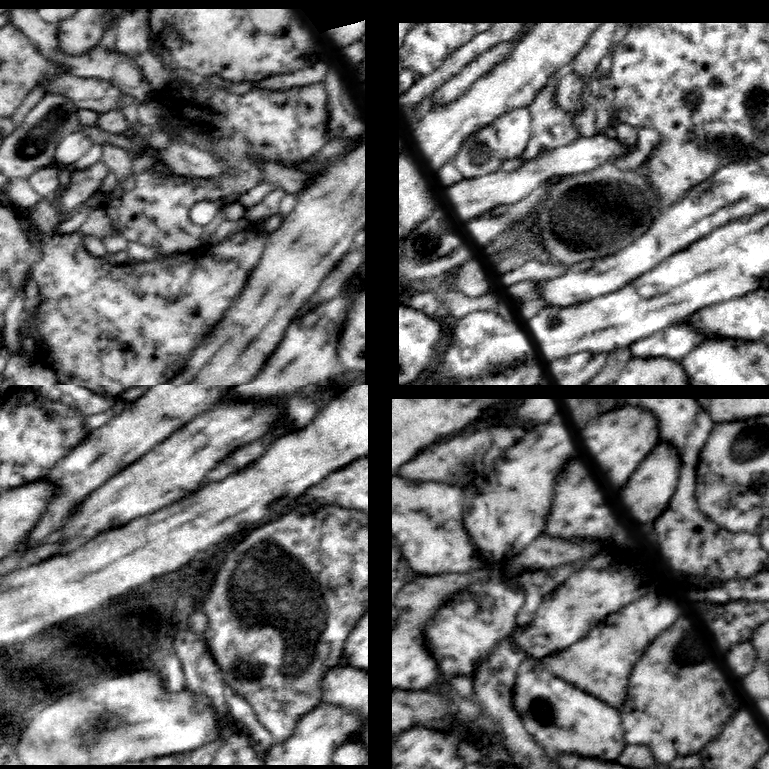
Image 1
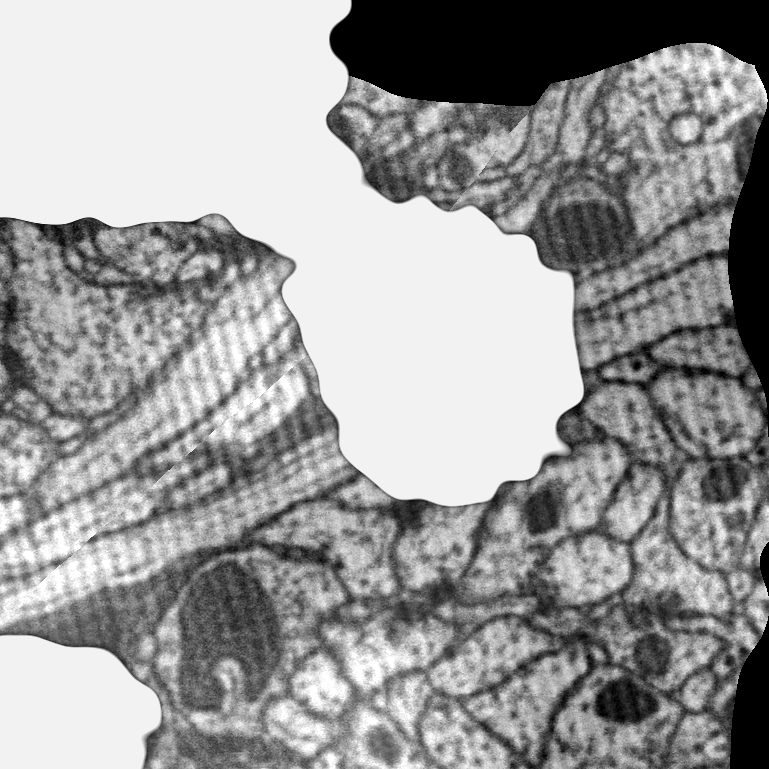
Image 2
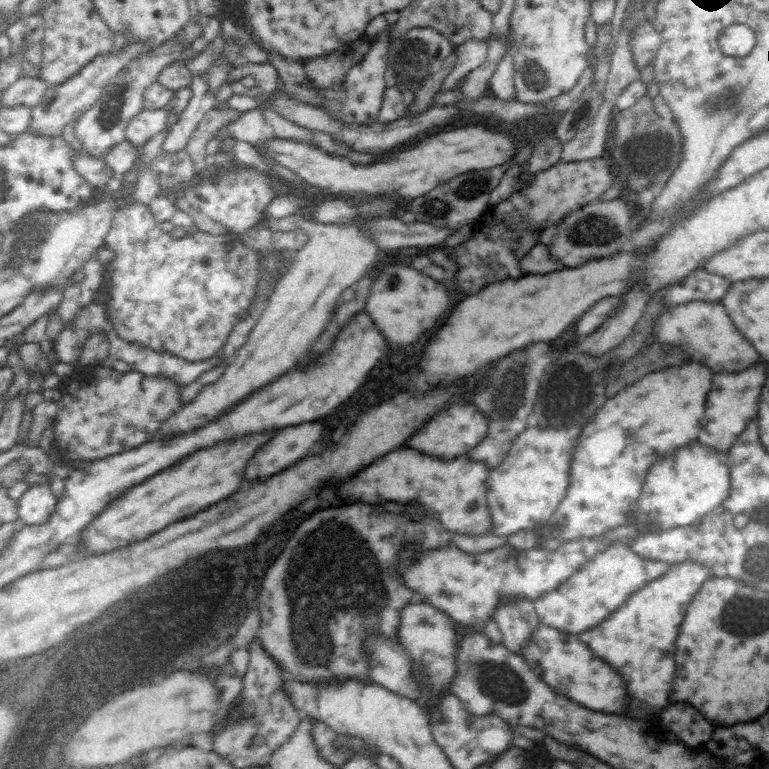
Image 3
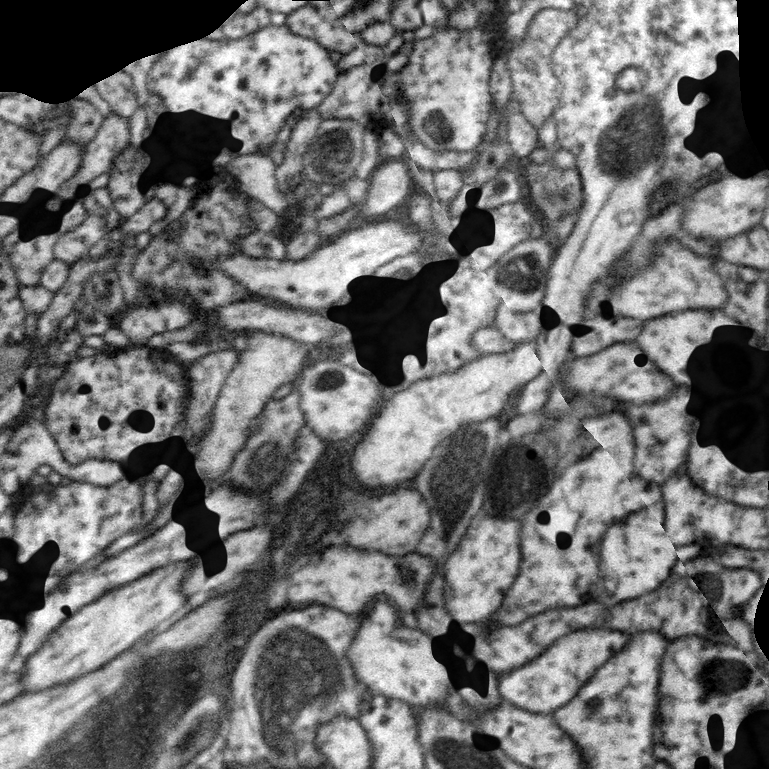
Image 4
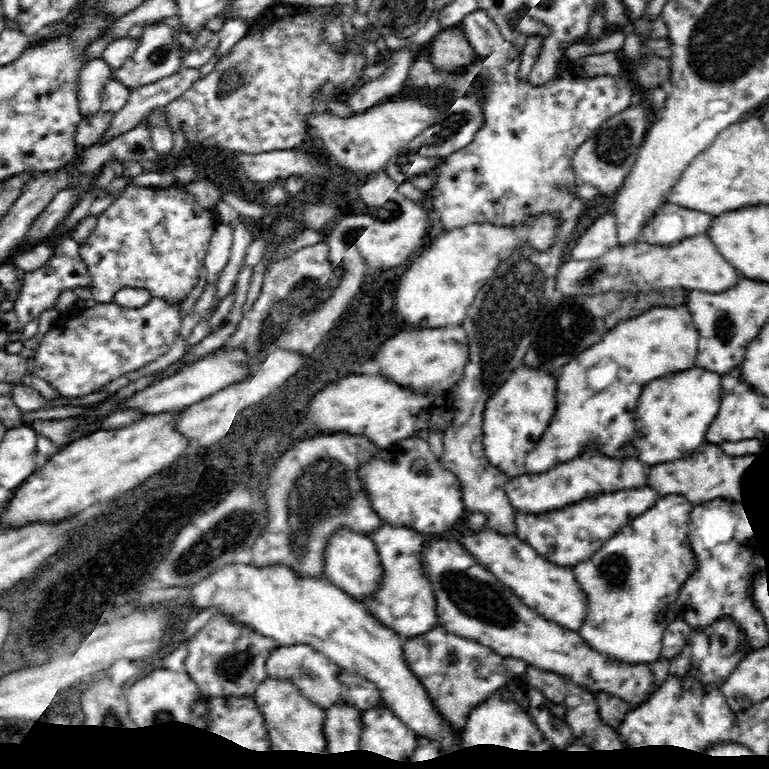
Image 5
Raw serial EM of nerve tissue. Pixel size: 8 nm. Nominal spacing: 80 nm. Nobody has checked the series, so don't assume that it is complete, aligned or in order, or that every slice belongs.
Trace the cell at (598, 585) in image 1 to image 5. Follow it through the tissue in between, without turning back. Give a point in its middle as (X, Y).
(568, 537)

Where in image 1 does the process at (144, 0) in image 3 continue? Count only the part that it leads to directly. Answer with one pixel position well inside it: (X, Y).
(257, 128)

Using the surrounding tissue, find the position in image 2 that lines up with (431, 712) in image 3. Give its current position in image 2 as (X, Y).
(308, 765)

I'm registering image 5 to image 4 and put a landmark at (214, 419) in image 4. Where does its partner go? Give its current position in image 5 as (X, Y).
(250, 261)

